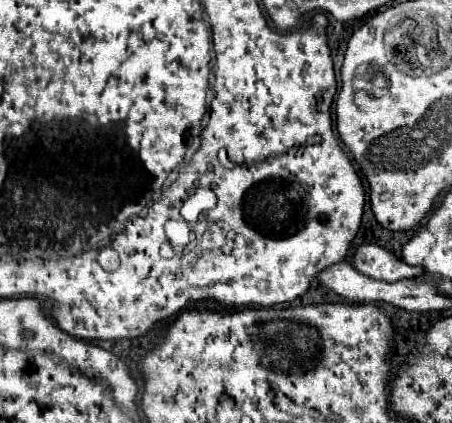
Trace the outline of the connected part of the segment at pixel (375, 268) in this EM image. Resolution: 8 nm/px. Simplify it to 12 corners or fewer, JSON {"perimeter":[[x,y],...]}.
{"perimeter":[[376,244],[358,246],[354,266],[364,276],[398,282],[424,274]]}

